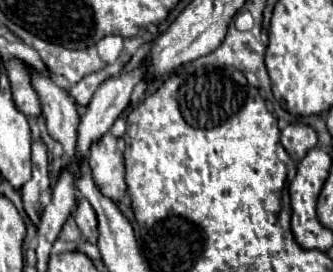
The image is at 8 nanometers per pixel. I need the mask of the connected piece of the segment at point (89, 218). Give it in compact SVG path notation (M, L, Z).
M77 198L73 218L75 218L79 230L83 232L83 238L95 244L95 240L97 240L97 218L95 218L91 204L85 198Z

